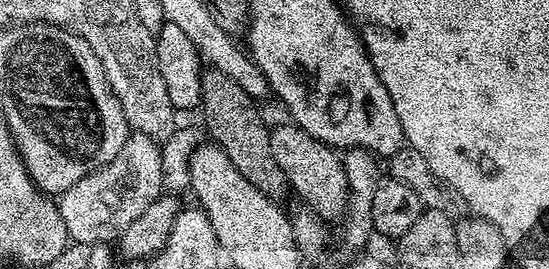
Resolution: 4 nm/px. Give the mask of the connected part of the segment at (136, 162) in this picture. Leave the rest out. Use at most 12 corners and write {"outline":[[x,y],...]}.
{"outline":[[130,133],[111,169],[62,193],[80,245],[114,243],[162,195],[160,145]]}

